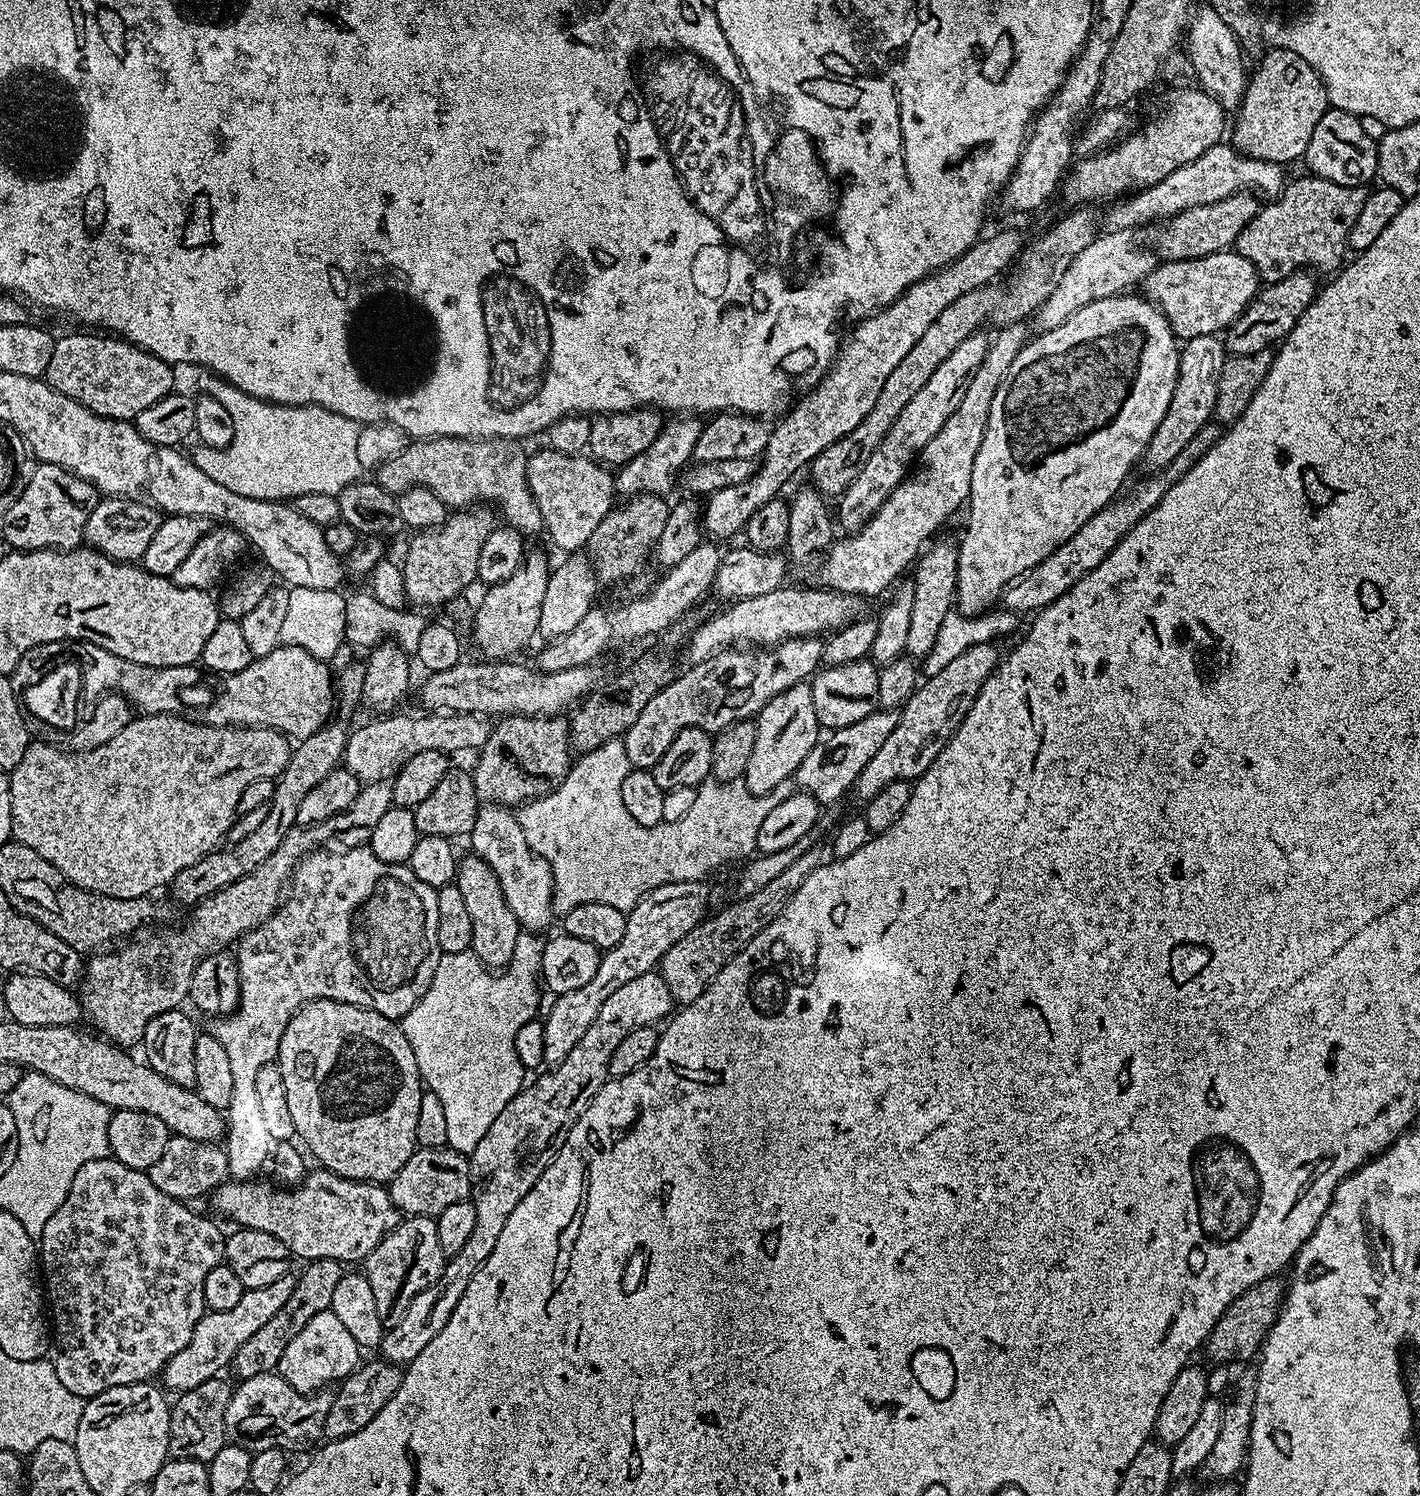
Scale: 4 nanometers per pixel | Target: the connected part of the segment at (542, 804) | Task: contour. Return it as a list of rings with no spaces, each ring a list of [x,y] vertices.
[[[623,739],[611,740],[598,746],[598,750],[583,753],[573,763],[568,777],[553,792],[530,800],[519,809],[522,834],[526,834],[530,850],[535,856],[541,856],[552,871],[552,910],[557,917],[563,918],[570,914],[570,910],[590,902],[602,902],[627,914],[641,898],[650,894],[650,890],[658,890],[658,886],[703,881],[704,875],[715,864],[751,857],[756,852],[758,829],[762,827],[766,814],[770,814],[770,810],[774,810],[774,806],[778,806],[778,802],[794,790],[791,783],[785,782],[774,786],[774,790],[765,796],[753,796],[743,783],[709,778],[695,789],[693,796],[696,797],[685,816],[678,817],[672,825],[648,829],[638,826],[638,822],[630,818],[626,806],[622,806],[622,781],[629,770]]]

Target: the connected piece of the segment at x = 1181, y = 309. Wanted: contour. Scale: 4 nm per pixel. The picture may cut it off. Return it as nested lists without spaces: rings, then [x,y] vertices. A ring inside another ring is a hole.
[[[1235,250],[1206,254],[1193,260],[1164,260],[1157,263],[1155,270],[1142,282],[1143,295],[1159,307],[1177,341],[1180,342],[1199,336],[1216,336],[1223,333],[1244,312],[1261,287],[1260,273],[1252,265],[1250,258]]]

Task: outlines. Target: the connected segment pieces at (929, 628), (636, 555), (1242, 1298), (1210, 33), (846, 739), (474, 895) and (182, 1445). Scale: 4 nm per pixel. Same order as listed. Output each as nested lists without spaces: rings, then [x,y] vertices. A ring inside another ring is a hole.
[[[959,547],[932,548],[921,551],[914,564],[916,577],[910,580],[914,602],[910,610],[910,630],[906,633],[904,652],[912,658],[925,658],[932,651],[939,626],[946,614],[953,611],[958,578]],[[929,551],[929,552],[928,552]]]
[[[641,493],[638,496],[631,497],[624,502],[624,506],[613,508],[608,512],[606,518],[598,524],[594,534],[588,540],[586,548],[592,568],[596,572],[597,579],[601,582],[616,582],[632,575],[643,562],[644,558],[649,556],[651,550],[660,540],[662,532],[666,526],[666,520],[669,518],[671,505],[661,496],[652,493]]]
[[[1278,1276],[1263,1279],[1239,1295],[1230,1306],[1226,1306],[1222,1318],[1218,1318],[1214,1330],[1206,1341],[1208,1356],[1212,1359],[1210,1361],[1213,1365],[1235,1364],[1234,1362],[1242,1362],[1251,1357],[1253,1359],[1259,1353],[1283,1307],[1286,1284],[1280,1279],[1282,1278]]]
[[[1207,6],[1197,7],[1189,15],[1186,29],[1186,53],[1192,64],[1195,83],[1210,93],[1225,110],[1239,109],[1248,85],[1249,69],[1244,69],[1242,41],[1235,30],[1218,14],[1218,10]]]
[[[877,710],[871,712],[862,722],[854,722],[851,726],[829,731],[819,744],[802,758],[802,766],[798,766],[794,780],[803,791],[808,792],[822,806],[828,806],[835,800],[840,800],[844,795],[853,791],[858,774],[866,767],[866,762],[878,754],[882,742],[890,738],[894,726],[898,726],[900,712],[896,710]]]
[[[475,854],[461,859],[456,865],[454,883],[462,894],[462,902],[470,914],[470,934],[472,946],[470,951],[480,959],[489,970],[503,970],[512,963],[512,955],[518,946],[518,938],[522,931],[520,923],[514,918],[510,906],[506,906],[506,898],[502,894],[502,886],[498,886],[498,878],[484,859]]]
[[[213,1378],[194,1386],[188,1392],[179,1393],[171,1405],[170,1438],[168,1454],[173,1460],[212,1460],[226,1443],[224,1423],[226,1406],[232,1397],[233,1385],[224,1378]]]

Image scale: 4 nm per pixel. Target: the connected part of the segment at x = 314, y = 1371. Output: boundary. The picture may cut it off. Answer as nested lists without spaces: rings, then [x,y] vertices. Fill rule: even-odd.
[[[332,1311],[314,1314],[306,1326],[302,1326],[301,1332],[286,1346],[286,1354],[282,1354],[278,1374],[294,1390],[315,1394],[337,1382],[346,1379],[351,1372],[356,1371],[362,1360],[362,1350],[354,1337],[342,1326],[338,1314]]]

